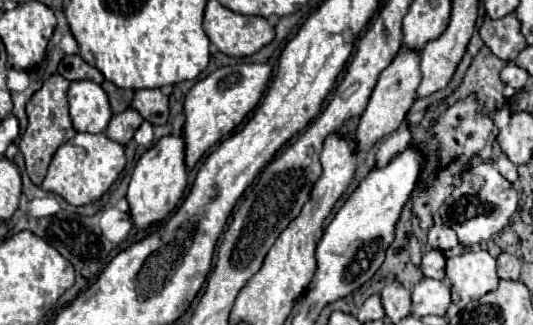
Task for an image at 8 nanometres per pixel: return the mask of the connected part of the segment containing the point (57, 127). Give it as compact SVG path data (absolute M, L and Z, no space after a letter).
M53 74L49 80L45 80L41 90L37 90L31 96L31 100L27 102L29 126L27 126L25 134L21 136L21 140L19 140L19 150L25 156L27 174L29 174L31 182L37 184L37 186L41 186L41 182L47 174L47 166L49 166L55 150L77 134L73 124L71 124L71 116L69 116L67 88L69 88L69 80L65 80L61 74Z

